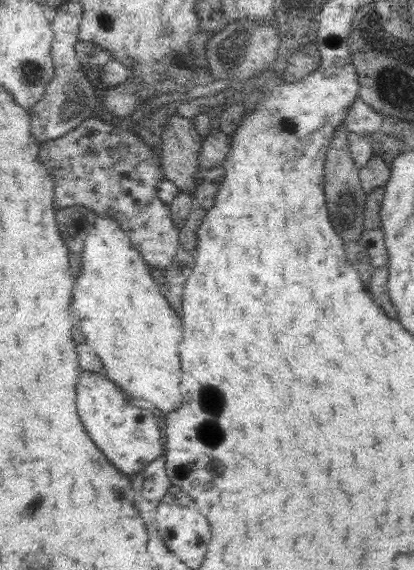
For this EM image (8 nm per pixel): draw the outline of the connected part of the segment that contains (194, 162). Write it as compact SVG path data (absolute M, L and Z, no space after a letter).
M172 116L168 118L166 130L162 132L162 154L160 166L164 178L174 182L176 188L192 196L194 174L198 172L198 132L194 130L194 120Z

